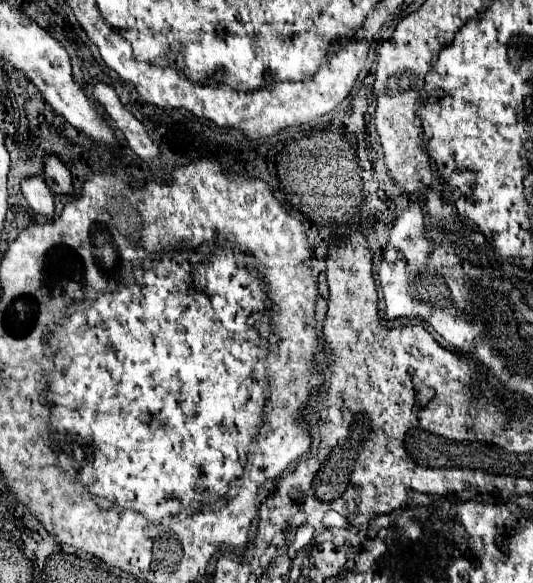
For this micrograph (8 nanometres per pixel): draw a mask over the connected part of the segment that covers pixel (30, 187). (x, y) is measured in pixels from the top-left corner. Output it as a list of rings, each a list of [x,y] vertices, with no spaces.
[[[34,176],[34,178],[26,178],[20,186],[26,202],[30,204],[30,208],[36,212],[36,214],[42,214],[46,218],[52,218],[54,216],[54,202],[52,202],[52,192],[50,188],[46,186],[46,182],[40,178],[40,176]]]

